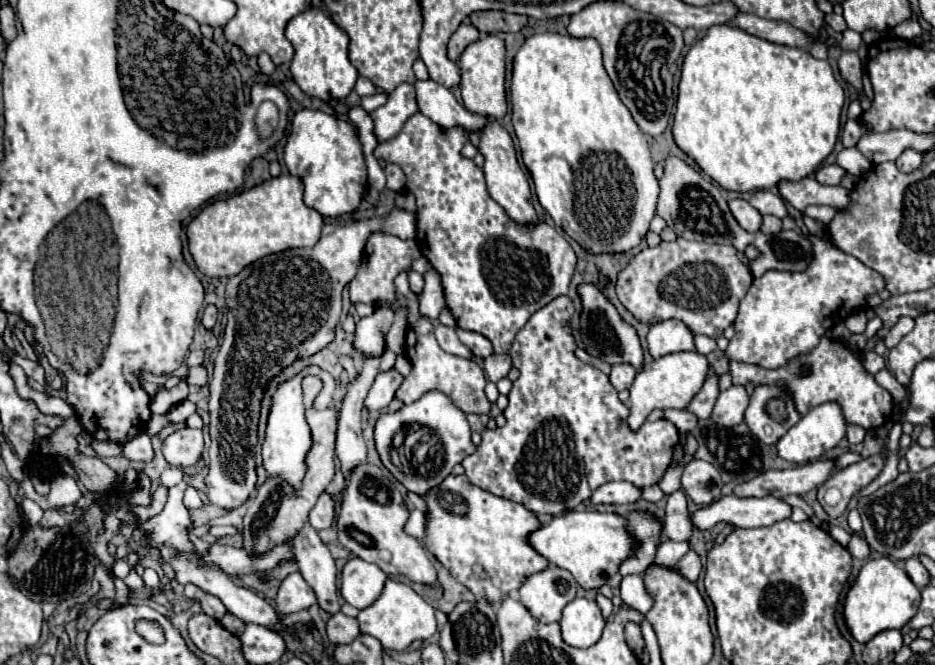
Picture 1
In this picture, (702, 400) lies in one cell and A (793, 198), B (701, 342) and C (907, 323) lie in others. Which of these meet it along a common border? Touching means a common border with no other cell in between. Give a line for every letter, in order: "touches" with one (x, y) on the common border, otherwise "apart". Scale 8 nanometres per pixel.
A: apart
B: apart
C: apart

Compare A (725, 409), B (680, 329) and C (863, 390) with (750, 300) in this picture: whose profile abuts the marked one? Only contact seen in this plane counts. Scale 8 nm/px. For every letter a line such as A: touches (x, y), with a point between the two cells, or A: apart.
A: apart
B: apart
C: touches (784, 363)

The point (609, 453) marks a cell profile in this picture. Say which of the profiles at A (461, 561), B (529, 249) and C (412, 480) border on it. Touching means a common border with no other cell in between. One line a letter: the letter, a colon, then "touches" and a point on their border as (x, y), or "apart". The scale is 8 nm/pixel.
A: touches (498, 496)
B: touches (530, 317)
C: touches (467, 456)

